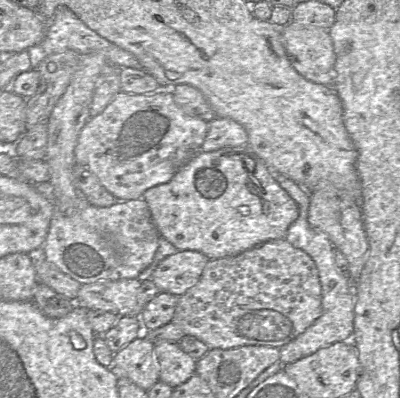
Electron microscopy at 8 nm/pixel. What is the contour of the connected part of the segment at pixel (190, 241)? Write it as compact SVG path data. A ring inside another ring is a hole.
M247 147L201 151L179 169L169 182L146 190L141 198L149 206L162 238L179 251L199 251L209 259L237 255L267 241L283 239L299 215L298 205L276 181L275 174Z

